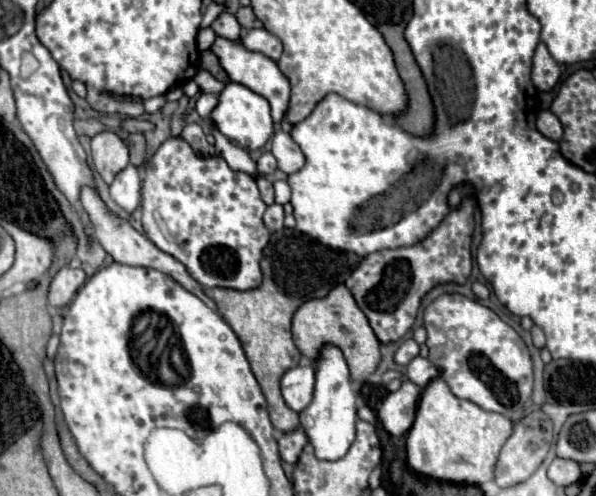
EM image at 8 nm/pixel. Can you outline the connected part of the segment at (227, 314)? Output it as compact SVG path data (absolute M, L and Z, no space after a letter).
M283 229L273 233L269 245L265 247L261 259L263 283L257 289L249 289L247 293L237 293L233 289L221 289L221 287L205 289L205 295L217 303L217 309L223 315L223 319L241 339L251 369L267 399L271 423L275 425L275 429L283 433L295 431L299 427L299 415L285 405L279 389L283 373L291 367L297 367L301 359L301 353L291 337L291 317L303 301L325 297L337 283L343 283L353 271L351 265L355 265L355 257L347 257L347 253L339 251L339 265L337 265L335 249L325 247L299 231Z

